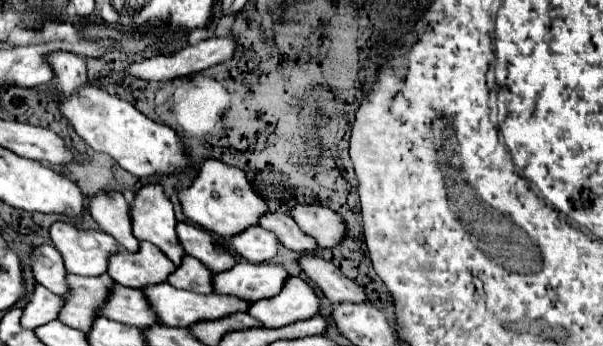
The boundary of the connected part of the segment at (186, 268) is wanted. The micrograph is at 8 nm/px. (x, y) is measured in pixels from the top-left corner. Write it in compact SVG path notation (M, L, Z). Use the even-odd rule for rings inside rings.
M183 256L181 264L169 274L167 282L173 288L179 290L189 290L195 294L211 294L211 270L197 262L193 256Z

